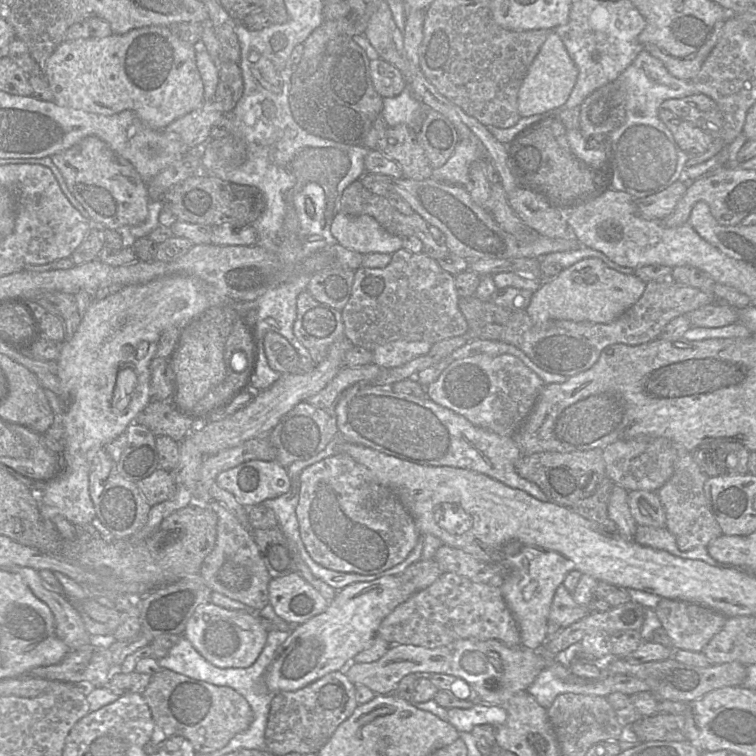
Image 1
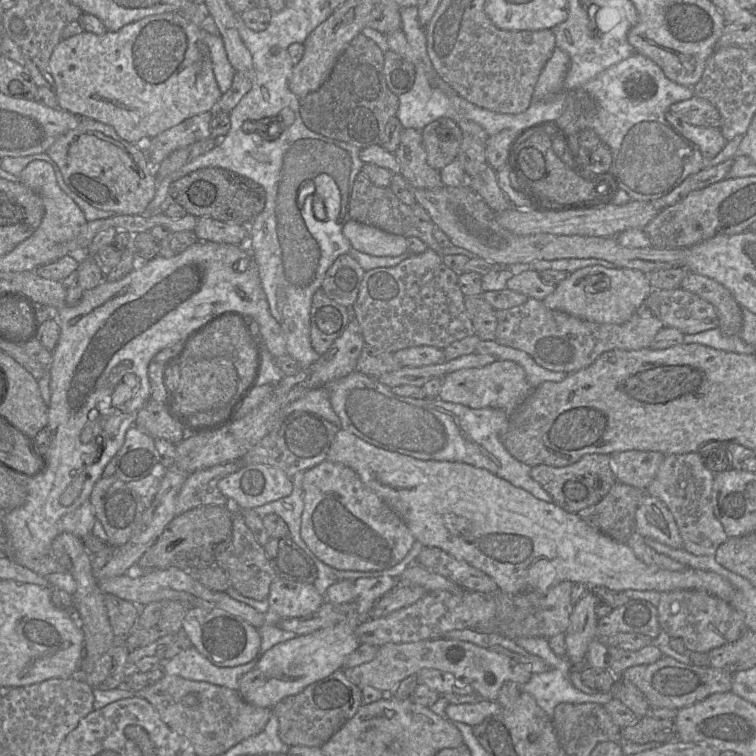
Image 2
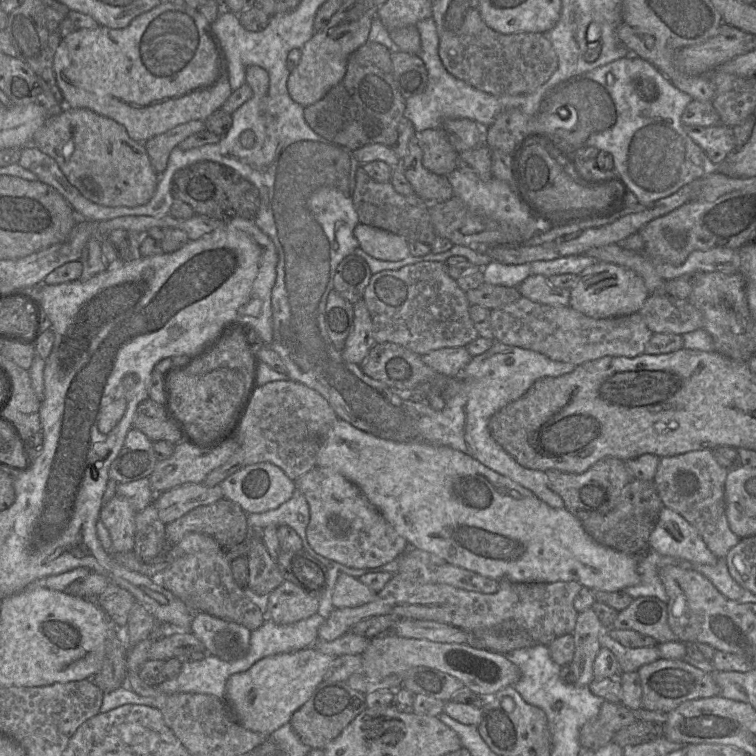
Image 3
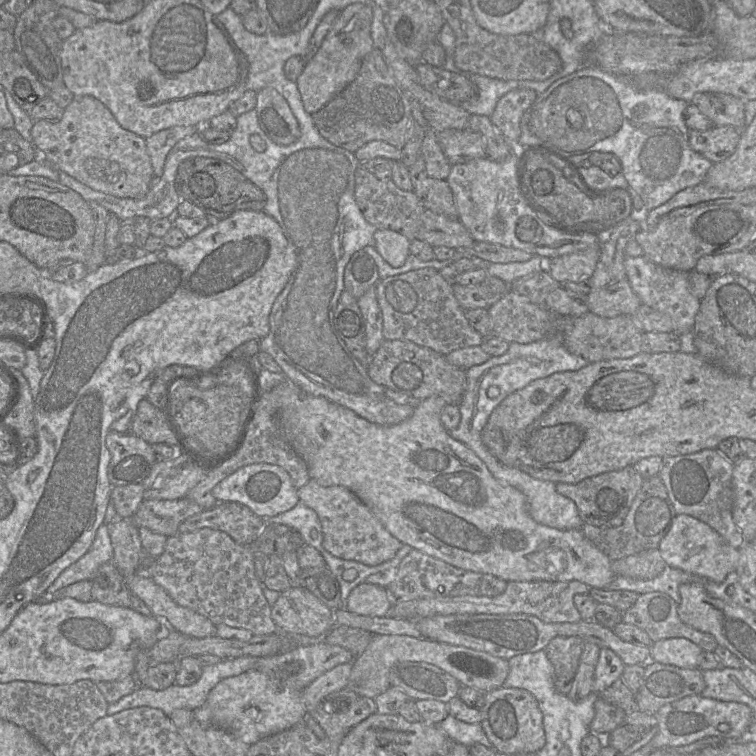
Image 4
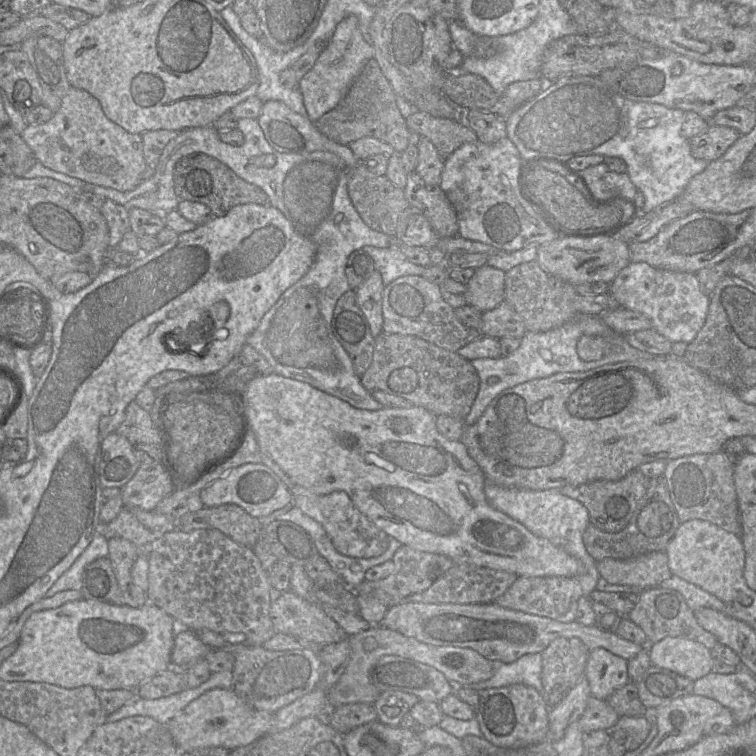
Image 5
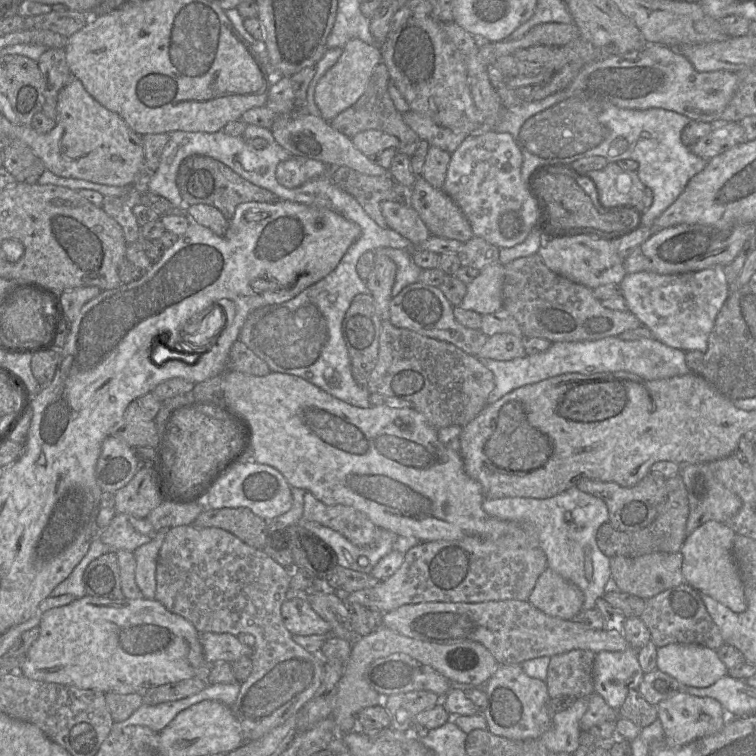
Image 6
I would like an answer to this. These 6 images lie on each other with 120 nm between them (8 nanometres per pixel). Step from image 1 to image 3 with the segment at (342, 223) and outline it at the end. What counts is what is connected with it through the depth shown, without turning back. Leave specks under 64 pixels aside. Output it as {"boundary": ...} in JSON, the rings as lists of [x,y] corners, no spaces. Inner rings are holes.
{"boundary":[[[361,223],[353,234],[359,247],[378,260],[396,262],[410,255],[408,242],[402,236]]]}

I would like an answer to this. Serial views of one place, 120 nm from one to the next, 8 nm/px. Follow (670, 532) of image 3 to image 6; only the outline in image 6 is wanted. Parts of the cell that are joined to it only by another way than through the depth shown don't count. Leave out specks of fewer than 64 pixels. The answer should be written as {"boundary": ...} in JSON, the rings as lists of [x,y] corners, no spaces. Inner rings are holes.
{"boundary":[[[707,521],[689,534],[680,550],[683,556],[682,574],[685,583],[698,592],[709,595],[735,613],[746,610],[745,583],[732,554],[736,533],[724,523]]]}

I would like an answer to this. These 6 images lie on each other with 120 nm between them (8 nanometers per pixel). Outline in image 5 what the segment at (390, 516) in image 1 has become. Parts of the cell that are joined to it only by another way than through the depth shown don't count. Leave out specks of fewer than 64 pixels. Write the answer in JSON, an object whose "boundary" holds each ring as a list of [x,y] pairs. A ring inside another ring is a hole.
{"boundary":[[[294,485],[291,492],[295,506],[323,526],[339,553],[353,558],[373,558],[388,548],[390,536],[369,521],[344,491],[318,495],[303,486]]]}

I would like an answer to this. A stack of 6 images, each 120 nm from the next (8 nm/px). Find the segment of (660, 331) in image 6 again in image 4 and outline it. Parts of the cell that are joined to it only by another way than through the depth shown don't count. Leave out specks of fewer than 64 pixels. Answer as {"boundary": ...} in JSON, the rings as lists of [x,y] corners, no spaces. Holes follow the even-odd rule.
{"boundary":[[[643,255],[638,257],[625,256],[624,268],[629,283],[642,304],[668,314],[674,321],[674,333],[677,335],[692,331],[695,316],[700,307],[700,300],[690,291],[688,272],[664,268]]]}

